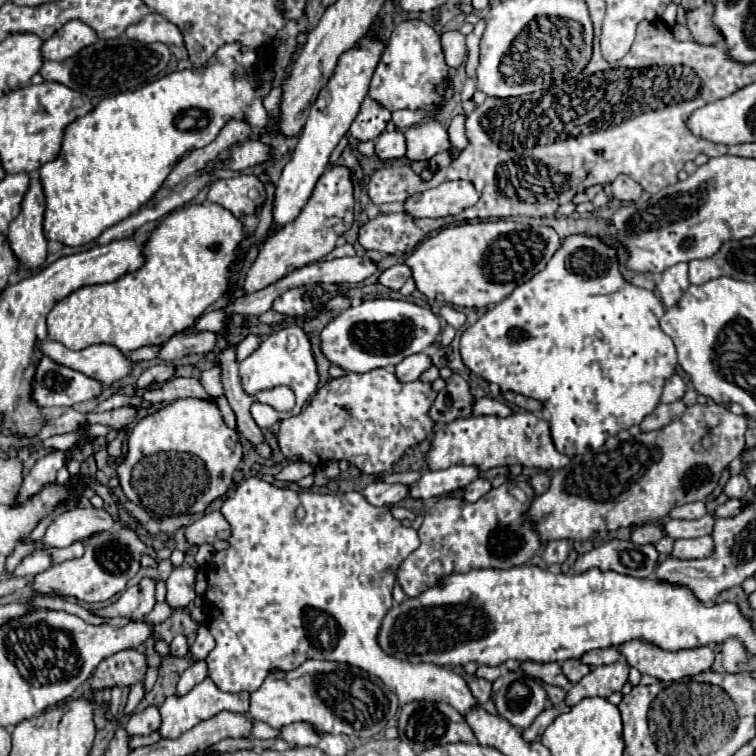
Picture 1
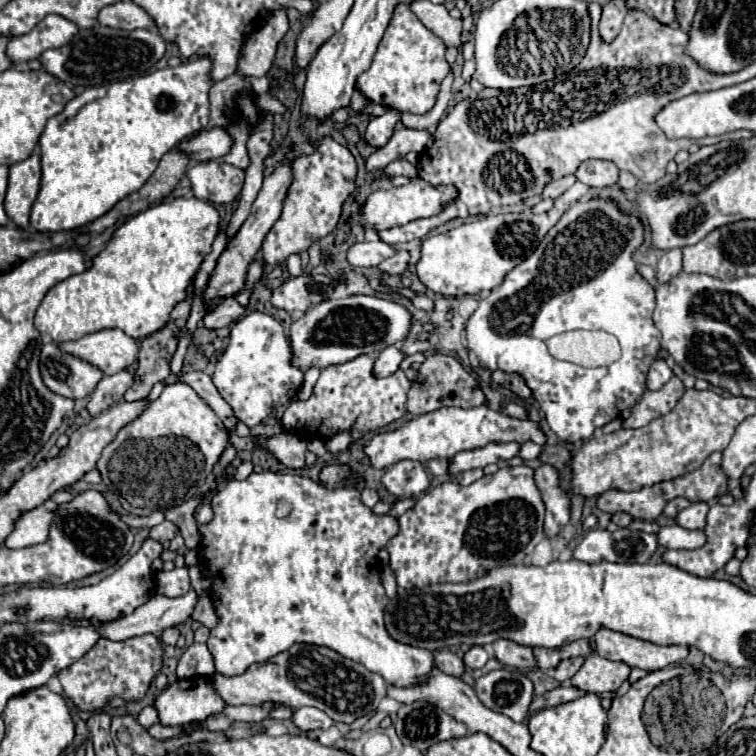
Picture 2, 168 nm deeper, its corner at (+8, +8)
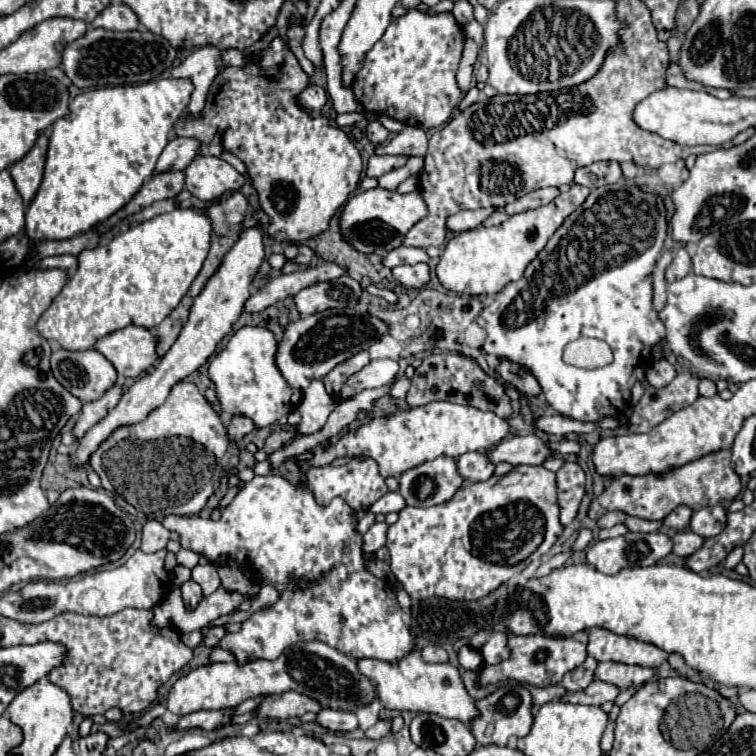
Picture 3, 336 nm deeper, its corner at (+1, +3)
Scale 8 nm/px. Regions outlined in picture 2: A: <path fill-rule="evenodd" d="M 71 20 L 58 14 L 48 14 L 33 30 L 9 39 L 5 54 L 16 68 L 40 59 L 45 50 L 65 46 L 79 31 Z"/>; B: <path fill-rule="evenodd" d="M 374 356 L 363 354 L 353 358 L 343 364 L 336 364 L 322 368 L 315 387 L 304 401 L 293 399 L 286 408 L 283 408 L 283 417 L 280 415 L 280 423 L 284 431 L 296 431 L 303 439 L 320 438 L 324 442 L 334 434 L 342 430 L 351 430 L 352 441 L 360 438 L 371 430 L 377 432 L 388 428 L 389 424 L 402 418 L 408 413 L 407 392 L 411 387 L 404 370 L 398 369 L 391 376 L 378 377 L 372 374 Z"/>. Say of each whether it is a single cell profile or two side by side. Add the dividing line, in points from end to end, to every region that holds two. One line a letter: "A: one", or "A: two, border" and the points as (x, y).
A: one
B: one

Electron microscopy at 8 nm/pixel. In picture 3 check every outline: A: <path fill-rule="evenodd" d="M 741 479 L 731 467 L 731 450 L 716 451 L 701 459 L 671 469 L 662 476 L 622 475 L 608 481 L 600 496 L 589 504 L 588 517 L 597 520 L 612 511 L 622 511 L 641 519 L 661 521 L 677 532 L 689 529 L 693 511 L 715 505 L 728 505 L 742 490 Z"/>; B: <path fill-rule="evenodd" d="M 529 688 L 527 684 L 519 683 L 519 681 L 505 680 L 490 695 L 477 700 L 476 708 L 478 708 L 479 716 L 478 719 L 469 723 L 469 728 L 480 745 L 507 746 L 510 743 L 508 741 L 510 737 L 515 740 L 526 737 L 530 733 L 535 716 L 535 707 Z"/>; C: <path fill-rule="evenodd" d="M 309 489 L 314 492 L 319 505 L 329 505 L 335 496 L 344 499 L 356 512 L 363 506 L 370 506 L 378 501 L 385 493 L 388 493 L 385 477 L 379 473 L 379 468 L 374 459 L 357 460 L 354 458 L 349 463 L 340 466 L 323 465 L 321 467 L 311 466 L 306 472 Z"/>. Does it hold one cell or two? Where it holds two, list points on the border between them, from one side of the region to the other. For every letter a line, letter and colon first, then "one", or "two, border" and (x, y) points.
A: two, border (693, 510), (689, 506), (679, 505), (663, 521)
B: one
C: one

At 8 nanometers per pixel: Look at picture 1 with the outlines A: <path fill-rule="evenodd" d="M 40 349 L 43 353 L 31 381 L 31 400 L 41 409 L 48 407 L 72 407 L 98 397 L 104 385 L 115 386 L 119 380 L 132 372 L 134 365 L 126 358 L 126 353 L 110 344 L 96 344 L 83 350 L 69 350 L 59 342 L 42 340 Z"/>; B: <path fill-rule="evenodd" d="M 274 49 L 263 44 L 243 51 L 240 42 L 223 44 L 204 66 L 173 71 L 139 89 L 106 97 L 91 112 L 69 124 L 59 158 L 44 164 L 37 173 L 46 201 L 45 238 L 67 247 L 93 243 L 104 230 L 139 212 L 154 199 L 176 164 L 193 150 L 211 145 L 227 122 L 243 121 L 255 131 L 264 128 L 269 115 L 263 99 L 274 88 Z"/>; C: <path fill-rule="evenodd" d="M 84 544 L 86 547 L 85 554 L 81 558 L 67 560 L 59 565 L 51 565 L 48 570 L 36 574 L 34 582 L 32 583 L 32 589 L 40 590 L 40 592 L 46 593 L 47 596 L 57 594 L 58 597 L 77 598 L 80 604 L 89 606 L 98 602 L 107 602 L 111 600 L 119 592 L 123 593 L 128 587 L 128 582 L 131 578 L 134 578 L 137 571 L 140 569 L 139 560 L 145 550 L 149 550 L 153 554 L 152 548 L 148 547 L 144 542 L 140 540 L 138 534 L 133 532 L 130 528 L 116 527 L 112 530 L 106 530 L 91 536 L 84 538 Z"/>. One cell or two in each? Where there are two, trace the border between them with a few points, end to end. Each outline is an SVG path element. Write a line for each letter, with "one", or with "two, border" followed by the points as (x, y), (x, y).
A: two, border (43, 355), (56, 363), (66, 365), (93, 377), (103, 385)
B: one
C: one

